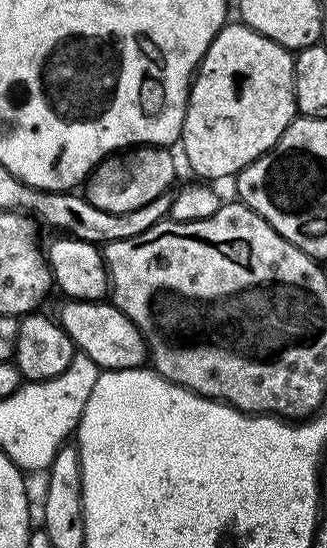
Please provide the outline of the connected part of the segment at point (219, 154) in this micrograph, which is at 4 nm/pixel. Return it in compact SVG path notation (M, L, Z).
M240 23L232 24L225 24L210 43L204 52L204 60L198 66L192 88L188 90L188 110L184 116L179 144L184 145L184 157L189 167L202 177L200 179L235 178L237 173L258 160L263 153L272 152L286 127L297 116L292 78L293 54L270 38L263 37L255 29Z

